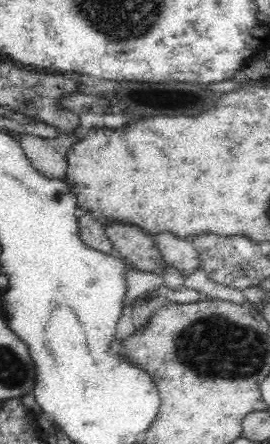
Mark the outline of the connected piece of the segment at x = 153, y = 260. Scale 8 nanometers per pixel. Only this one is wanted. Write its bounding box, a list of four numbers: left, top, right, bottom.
[105,222,166,274]

